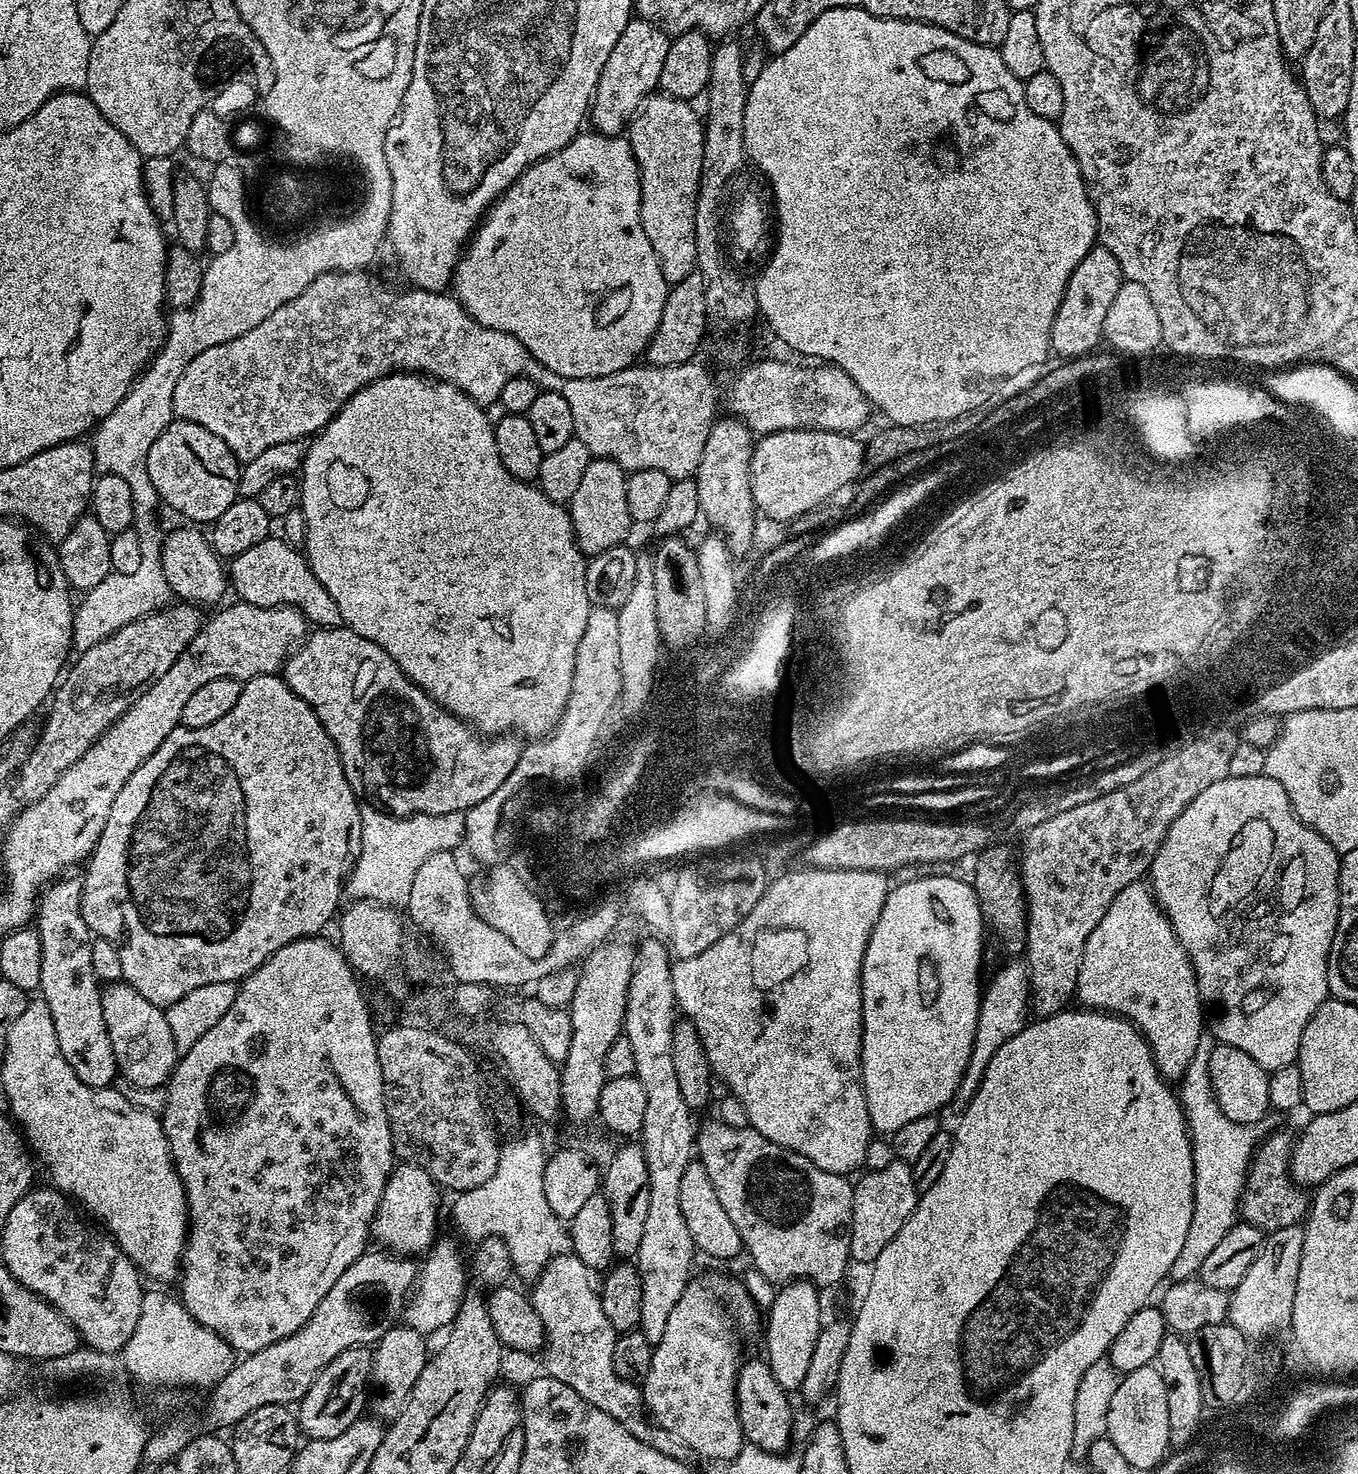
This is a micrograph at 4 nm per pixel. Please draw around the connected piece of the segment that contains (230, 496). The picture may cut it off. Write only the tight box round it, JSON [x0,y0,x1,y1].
[148,418,241,526]

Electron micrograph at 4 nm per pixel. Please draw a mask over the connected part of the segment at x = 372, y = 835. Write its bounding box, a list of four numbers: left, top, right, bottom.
[343,806,466,906]

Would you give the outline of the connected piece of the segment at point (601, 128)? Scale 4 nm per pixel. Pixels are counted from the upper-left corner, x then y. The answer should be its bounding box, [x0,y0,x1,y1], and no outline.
[590,18,669,136]

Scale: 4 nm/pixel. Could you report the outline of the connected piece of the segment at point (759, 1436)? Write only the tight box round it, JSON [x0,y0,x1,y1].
[736,1359,792,1454]

